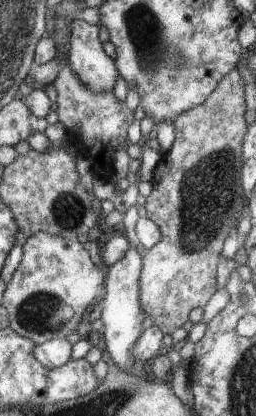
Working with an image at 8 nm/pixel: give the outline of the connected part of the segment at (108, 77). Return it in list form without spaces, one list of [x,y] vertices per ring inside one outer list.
[[[78,18],[70,23],[71,39],[68,49],[67,61],[78,80],[92,92],[112,91],[118,75],[115,61],[110,59],[102,49],[98,40],[98,25],[89,25]]]

